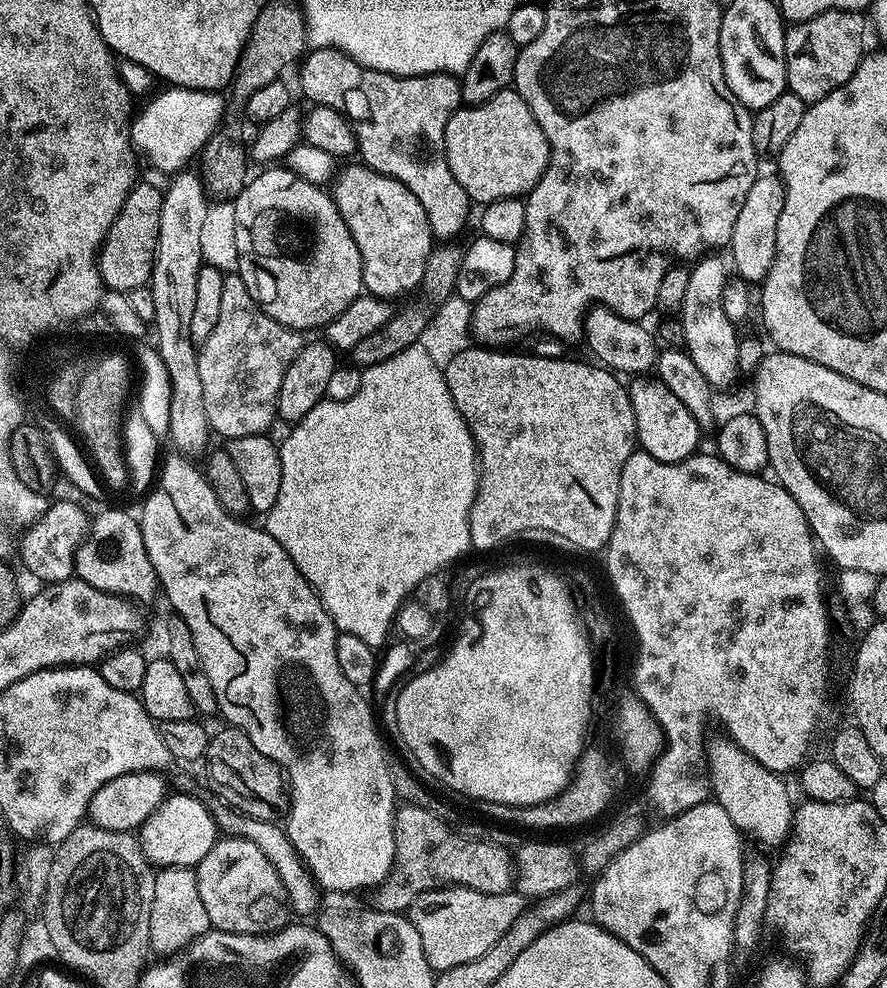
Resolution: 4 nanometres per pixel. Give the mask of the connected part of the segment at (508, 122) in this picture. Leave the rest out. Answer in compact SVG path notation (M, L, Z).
M505 90L494 94L481 104L469 104L457 108L456 113L446 122L444 131L444 153L450 166L450 174L458 178L458 186L466 190L469 201L483 206L495 200L504 200L507 196L523 197L531 192L539 182L548 165L548 143L546 134L542 134L542 126L534 114L530 114L530 106L515 90Z

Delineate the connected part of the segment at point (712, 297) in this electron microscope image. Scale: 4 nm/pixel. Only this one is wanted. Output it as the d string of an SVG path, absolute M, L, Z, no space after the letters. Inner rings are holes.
M705 254L691 265L690 282L686 285L686 298L678 309L678 318L684 323L683 347L688 357L702 370L702 378L712 385L713 389L728 388L741 375L738 366L738 346L741 337L736 336L737 325L726 318L722 310L722 290L730 278L730 268L720 254Z

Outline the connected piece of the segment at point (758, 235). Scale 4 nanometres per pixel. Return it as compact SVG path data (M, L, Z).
M757 175L754 186L750 186L750 194L746 194L746 202L742 202L742 210L738 214L738 222L734 222L734 234L730 251L730 264L739 279L749 282L763 282L768 276L772 263L776 261L776 235L778 234L778 218L784 205L784 182L779 175Z

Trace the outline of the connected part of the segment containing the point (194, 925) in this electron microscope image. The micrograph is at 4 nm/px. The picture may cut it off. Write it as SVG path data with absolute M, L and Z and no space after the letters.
M182 866L161 867L154 878L154 898L150 902L150 938L153 953L171 954L184 948L191 940L204 936L212 928L210 914L198 894L195 871Z

